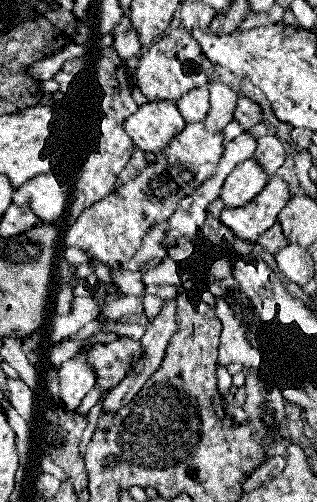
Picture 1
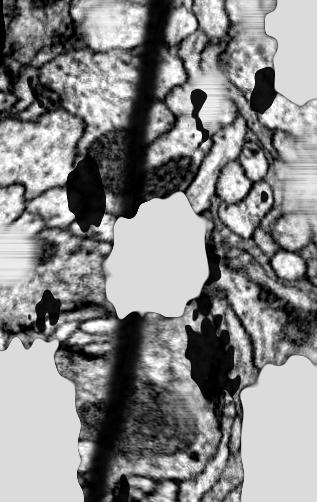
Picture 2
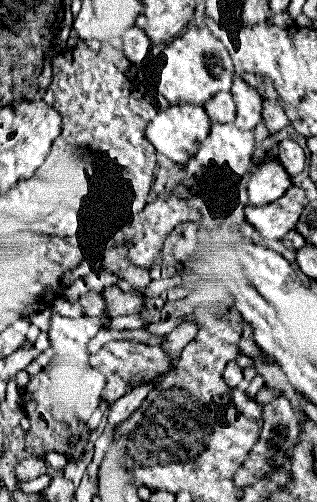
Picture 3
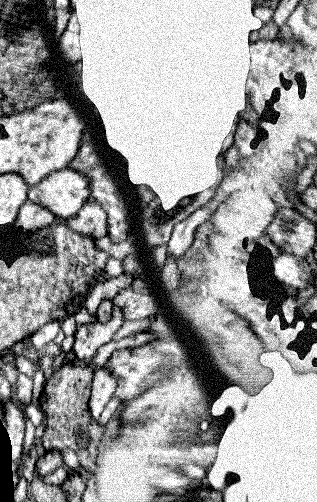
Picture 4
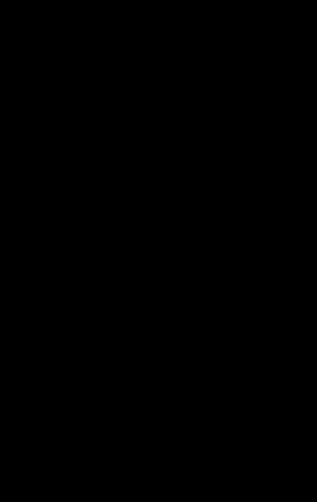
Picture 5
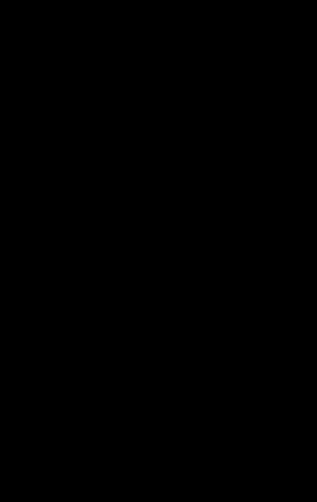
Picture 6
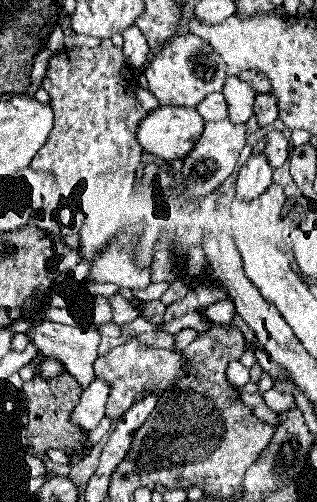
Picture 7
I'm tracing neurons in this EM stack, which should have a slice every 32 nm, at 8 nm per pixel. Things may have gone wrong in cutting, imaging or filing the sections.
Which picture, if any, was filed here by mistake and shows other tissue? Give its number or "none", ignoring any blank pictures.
none

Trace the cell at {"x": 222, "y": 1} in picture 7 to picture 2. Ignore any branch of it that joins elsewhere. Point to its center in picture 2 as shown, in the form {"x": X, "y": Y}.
{"x": 179, "y": 23}

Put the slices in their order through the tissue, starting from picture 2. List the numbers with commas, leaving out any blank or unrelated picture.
2, 1, 4, 3, 7

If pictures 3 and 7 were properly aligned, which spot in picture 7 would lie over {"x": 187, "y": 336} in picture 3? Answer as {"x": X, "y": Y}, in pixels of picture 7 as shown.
{"x": 186, "y": 337}

